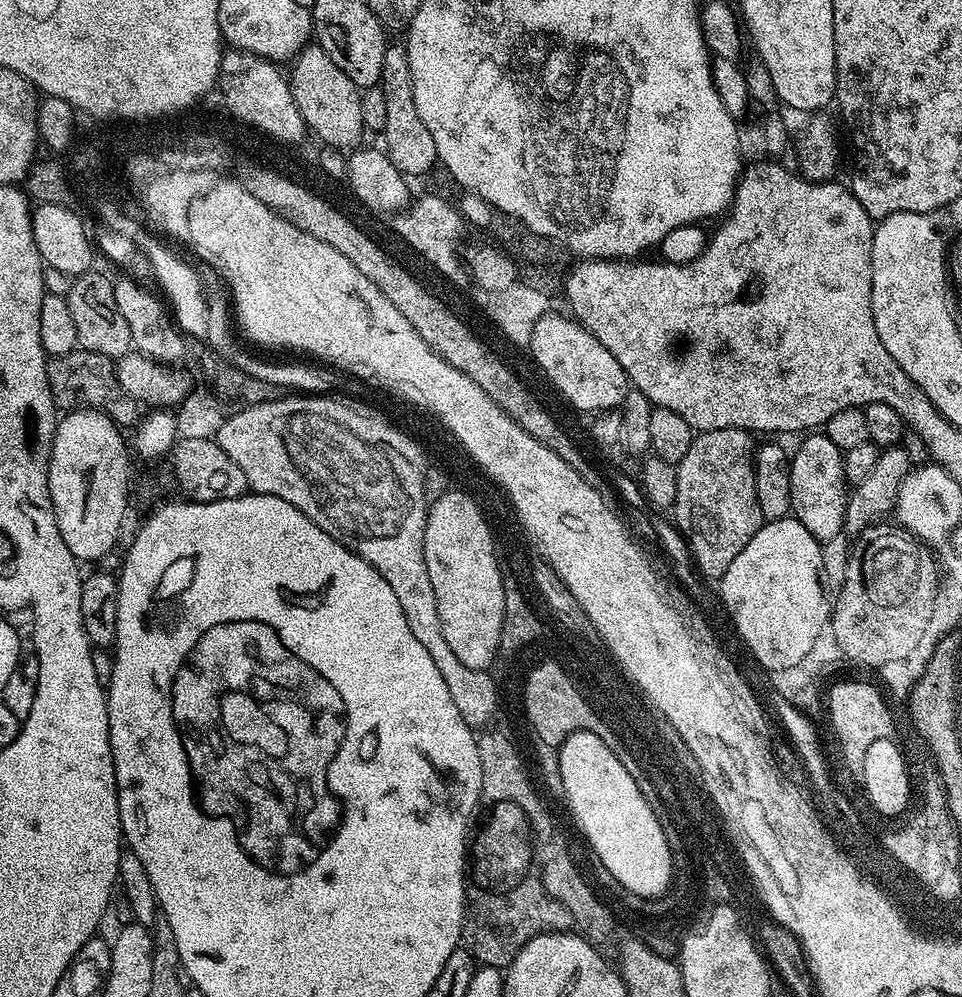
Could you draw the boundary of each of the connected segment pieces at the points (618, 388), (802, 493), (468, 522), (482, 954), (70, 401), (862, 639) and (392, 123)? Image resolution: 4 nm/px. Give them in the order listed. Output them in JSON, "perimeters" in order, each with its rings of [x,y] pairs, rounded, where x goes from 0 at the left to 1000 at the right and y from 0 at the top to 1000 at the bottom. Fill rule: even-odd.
{"perimeters":[[[[571,312],[558,321],[554,329],[551,352],[556,368],[596,405],[604,414],[627,414],[629,411],[643,410],[649,402],[649,394],[655,388],[655,382],[642,359],[617,339],[602,321],[594,316],[581,317]]],[[[840,435],[836,439],[832,450],[827,454],[824,452],[821,457],[822,517],[831,526],[838,528],[838,532],[842,532],[846,541],[860,544],[877,534],[877,517],[881,503],[877,480],[877,454],[856,435]]],[[[463,497],[462,502],[451,504],[451,507],[453,510],[450,510],[446,528],[441,531],[441,555],[443,556],[443,572],[447,572],[447,588],[451,588],[451,600],[455,604],[455,620],[459,628],[459,637],[464,640],[464,644],[473,651],[476,660],[482,662],[484,666],[505,666],[510,661],[512,650],[516,649],[516,638],[519,633],[521,616],[520,584],[517,581],[515,566],[511,563],[507,534],[504,533],[503,526],[499,523],[498,514],[495,514],[495,510],[488,506],[486,502],[482,501],[482,497]]],[[[554,885],[518,896],[491,889],[484,895],[480,947],[491,956],[496,968],[524,973],[534,965],[547,945],[569,935],[591,934],[596,927],[591,916],[579,907],[571,906]]],[[[80,347],[73,355],[51,360],[50,382],[59,410],[101,409],[129,431],[140,430],[148,420],[148,406],[138,397],[131,395],[131,391],[127,391],[127,383],[123,383],[121,374],[121,361],[115,357],[98,355],[98,351]]],[[[907,528],[895,534],[893,538],[885,543],[884,553],[887,554],[888,560],[879,560],[879,565],[884,567],[884,572],[890,572],[892,576],[892,592],[886,592],[886,604],[884,604],[884,596],[879,594],[879,588],[871,588],[871,593],[875,595],[875,600],[867,600],[867,609],[863,619],[863,637],[867,643],[868,649],[873,649],[873,654],[881,662],[887,662],[890,666],[903,666],[909,672],[916,671],[918,666],[929,664],[930,662],[944,662],[947,654],[957,645],[962,645],[964,636],[964,624],[967,622],[968,613],[971,609],[971,600],[975,589],[975,581],[973,582],[973,562],[968,558],[966,551],[962,549],[957,543],[943,533],[926,534],[923,530],[915,530],[916,528]]],[[[404,43],[401,58],[397,58],[397,74],[393,87],[401,94],[401,126],[397,133],[398,151],[402,152],[405,162],[421,178],[441,177],[449,168],[454,168],[453,147],[447,130],[443,130],[439,118],[435,118],[435,106],[430,106],[430,90],[426,78],[424,49],[419,43]]]]}

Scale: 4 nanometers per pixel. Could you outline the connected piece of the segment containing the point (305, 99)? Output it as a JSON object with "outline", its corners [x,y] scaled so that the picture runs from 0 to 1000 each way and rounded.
{"outline":[[[324,42],[313,47],[310,55],[302,61],[304,74],[301,83],[306,100],[314,118],[317,129],[328,135],[334,145],[354,150],[366,150],[380,136],[378,119],[376,118],[375,89],[370,87],[351,66],[335,50],[332,44]]]}

